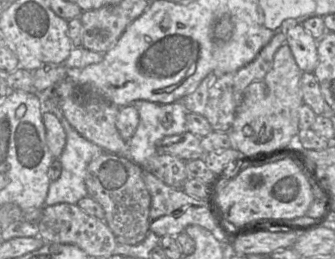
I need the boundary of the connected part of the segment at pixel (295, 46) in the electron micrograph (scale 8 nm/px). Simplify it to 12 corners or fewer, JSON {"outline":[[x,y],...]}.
{"outline":[[303,26],[286,30],[286,43],[303,72],[318,64],[317,43]]}

